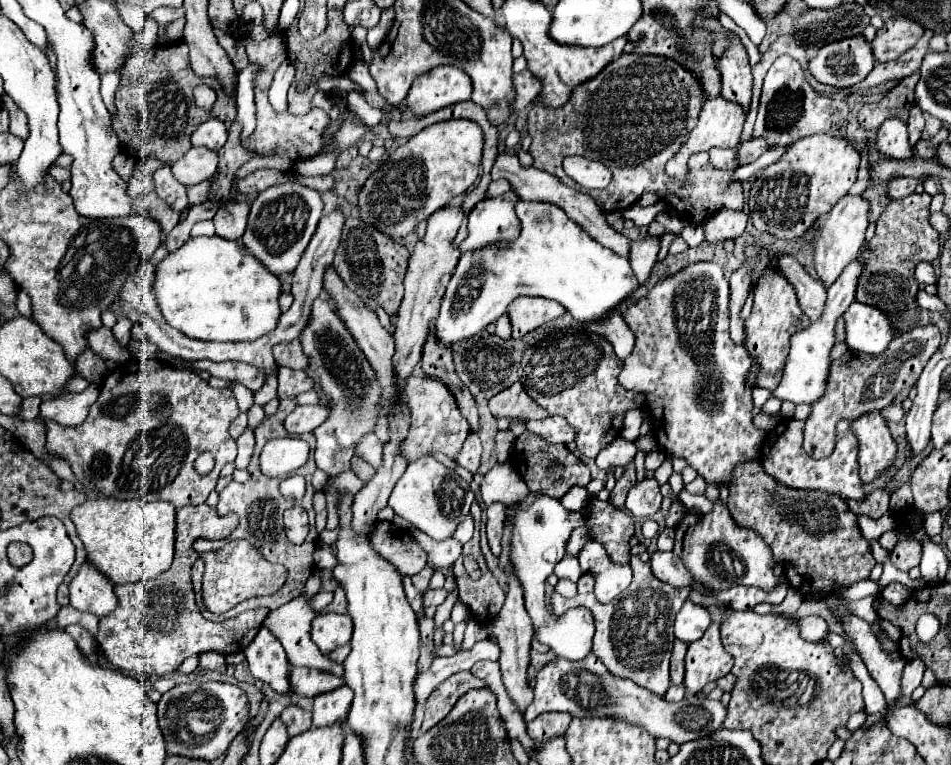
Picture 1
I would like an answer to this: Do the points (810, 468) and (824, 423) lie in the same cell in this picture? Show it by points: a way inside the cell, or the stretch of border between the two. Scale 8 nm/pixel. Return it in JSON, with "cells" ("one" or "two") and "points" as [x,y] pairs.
{"cells":"two","points":[[804,421],[803,449],[805,449],[805,451],[815,459],[828,457],[833,452],[836,443],[837,423],[843,419],[848,419],[851,421]]}

